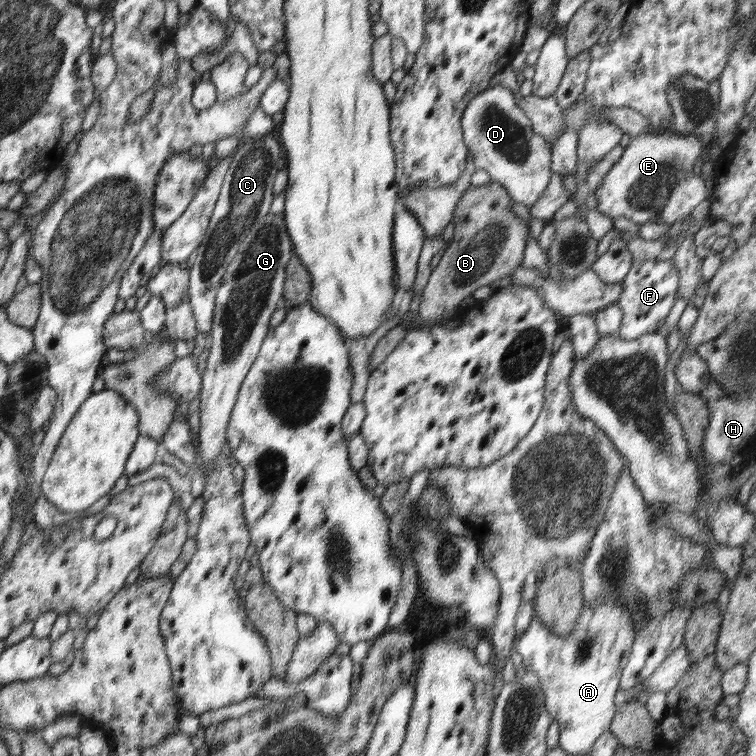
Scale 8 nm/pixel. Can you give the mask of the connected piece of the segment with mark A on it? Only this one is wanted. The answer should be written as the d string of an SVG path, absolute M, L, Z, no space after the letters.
M609 598L607 602L597 602L595 606L588 606L584 603L583 611L581 612L572 633L570 633L568 637L558 637L558 635L554 635L547 626L540 622L540 619L537 616L531 620L531 623L525 632L518 636L514 645L514 652L518 652L518 654L522 656L522 671L534 671L539 676L539 683L545 696L545 709L553 720L558 721L560 730L559 747L562 748L564 752L567 752L568 754L590 754L592 745L598 740L600 734L609 729L615 711L617 710L615 694L618 692L621 674L628 660L632 645L634 645L634 640L636 640L636 631L635 628L633 628L633 622L630 620L629 610L625 608L623 600L619 600L619 598Z

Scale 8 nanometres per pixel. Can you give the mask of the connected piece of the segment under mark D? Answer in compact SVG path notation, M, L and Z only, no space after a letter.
M494 82L487 90L470 99L460 117L460 122L463 130L463 141L468 152L474 154L472 157L475 170L488 171L492 183L504 187L514 203L518 202L518 204L524 204L530 208L538 202L552 178L553 172L550 170L551 148L547 146L544 137L534 133L531 120L527 118L518 105L518 97L512 93L512 90Z

